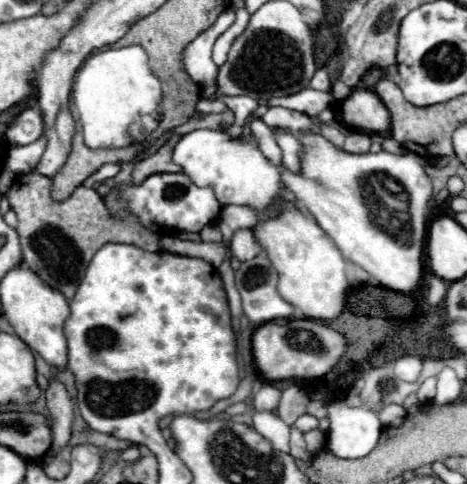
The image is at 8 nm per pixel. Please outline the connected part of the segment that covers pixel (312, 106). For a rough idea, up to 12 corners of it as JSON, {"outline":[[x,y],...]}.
{"outline":[[304,88],[292,96],[268,100],[268,106],[318,116],[336,98],[332,92]]}

